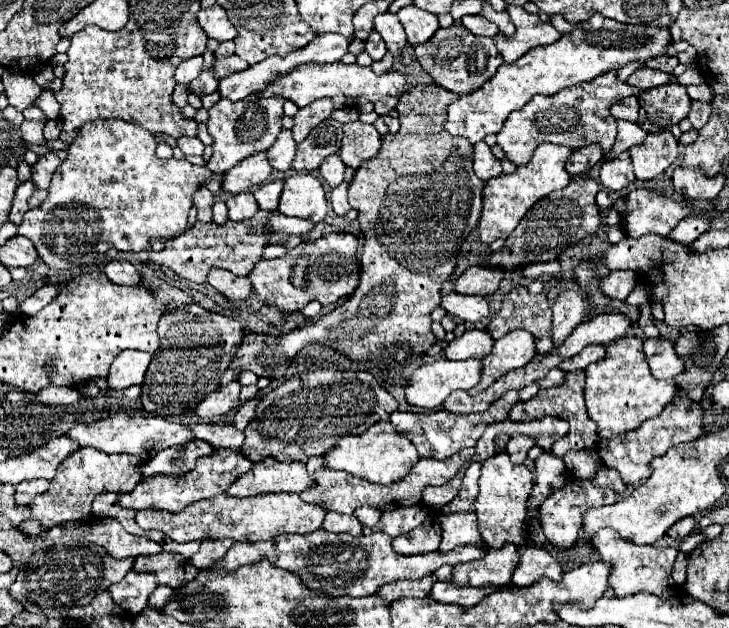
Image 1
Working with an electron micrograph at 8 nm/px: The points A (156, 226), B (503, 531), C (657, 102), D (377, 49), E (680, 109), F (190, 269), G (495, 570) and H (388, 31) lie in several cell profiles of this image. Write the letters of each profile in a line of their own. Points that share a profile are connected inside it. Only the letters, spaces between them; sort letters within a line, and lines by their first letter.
A
B
C E
D
F
G
H

